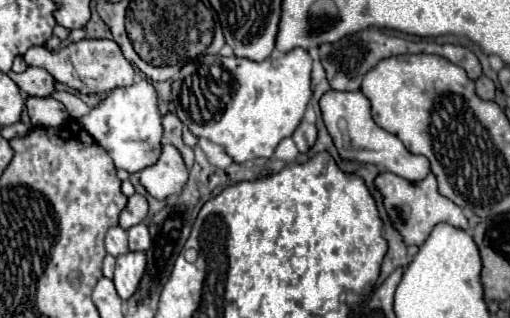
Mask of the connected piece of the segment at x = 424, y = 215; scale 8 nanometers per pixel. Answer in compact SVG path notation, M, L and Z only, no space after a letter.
M380 171L374 179L374 187L382 193L384 209L388 213L392 225L396 227L396 231L402 235L406 245L422 245L436 223L450 223L454 227L468 231L468 221L466 221L462 209L438 193L436 177L432 173L426 179L412 183L394 173Z

